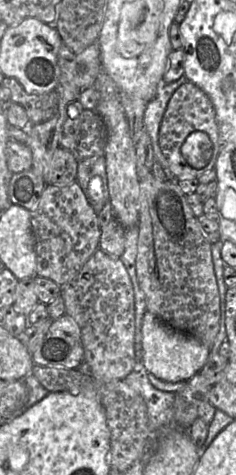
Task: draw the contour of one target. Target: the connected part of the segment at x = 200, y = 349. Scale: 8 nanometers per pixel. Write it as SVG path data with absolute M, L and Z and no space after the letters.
M150 311L144 314L141 332L142 363L148 373L163 381L172 383L188 381L200 373L208 360L209 347L197 338L169 327Z

